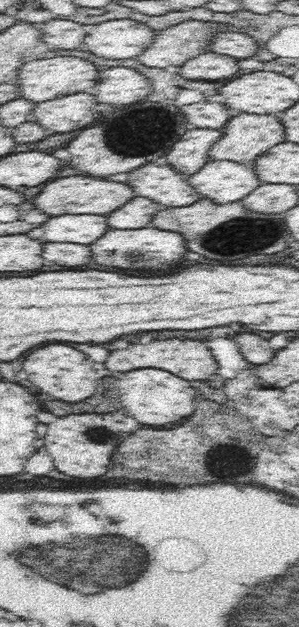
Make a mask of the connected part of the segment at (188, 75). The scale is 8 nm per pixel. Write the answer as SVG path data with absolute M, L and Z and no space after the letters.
M208 51L189 59L176 70L186 80L229 81L239 70L237 61L236 57Z

